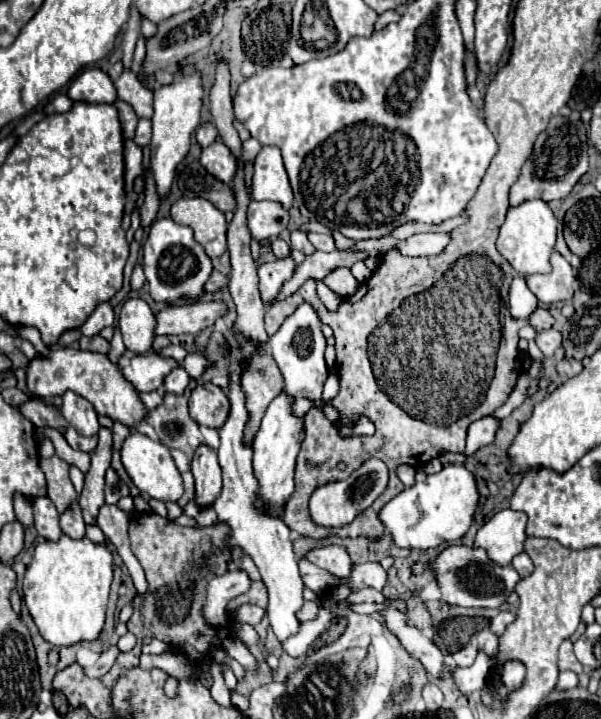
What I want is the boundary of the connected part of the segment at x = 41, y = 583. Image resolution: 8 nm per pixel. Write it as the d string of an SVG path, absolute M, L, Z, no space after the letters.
M61 535L57 543L39 543L25 571L23 595L43 639L65 647L97 639L105 621L111 579L113 553L107 545L97 545L87 537L75 541L69 535Z

